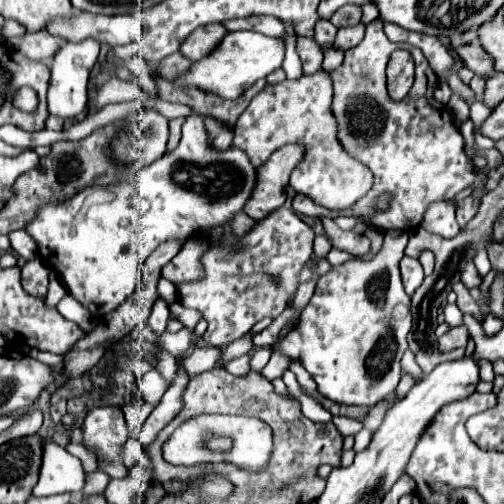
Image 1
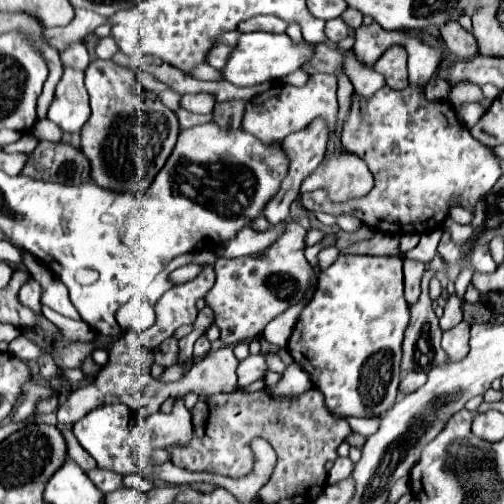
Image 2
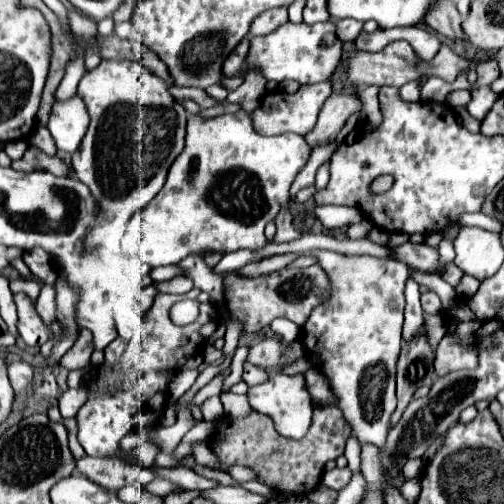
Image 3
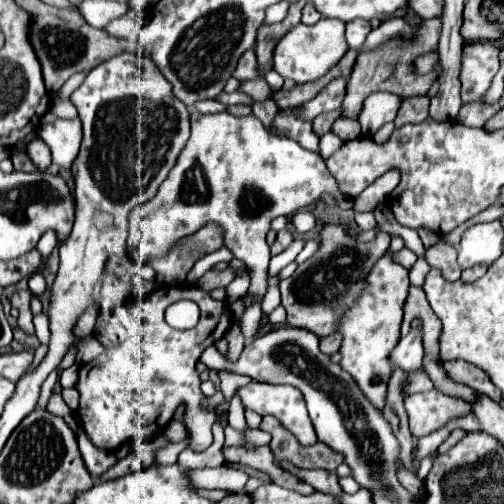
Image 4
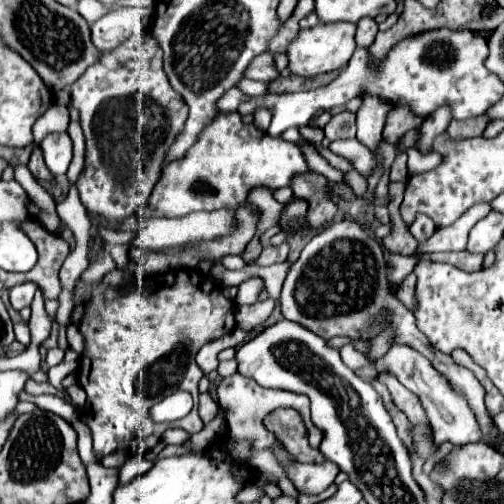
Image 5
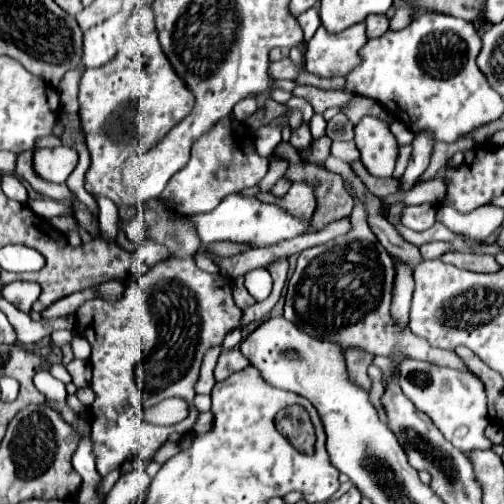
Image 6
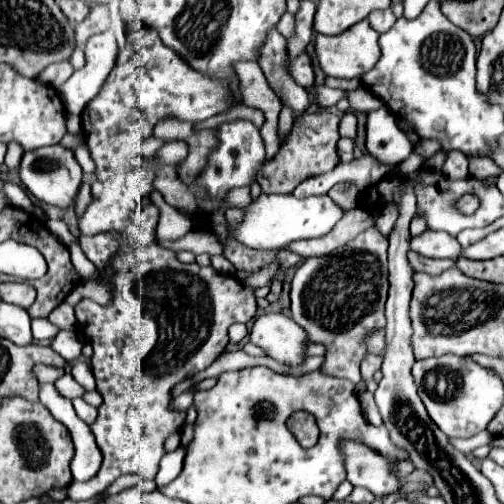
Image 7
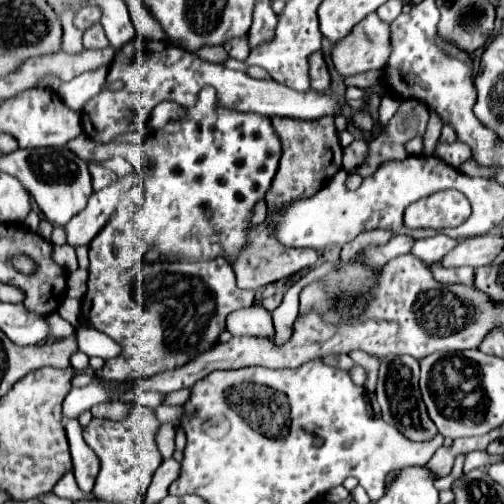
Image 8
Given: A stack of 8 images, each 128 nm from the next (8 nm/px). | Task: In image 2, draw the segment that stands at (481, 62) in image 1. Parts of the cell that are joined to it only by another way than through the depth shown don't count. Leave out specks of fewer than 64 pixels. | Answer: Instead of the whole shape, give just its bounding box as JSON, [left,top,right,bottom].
[440,22,478,60]

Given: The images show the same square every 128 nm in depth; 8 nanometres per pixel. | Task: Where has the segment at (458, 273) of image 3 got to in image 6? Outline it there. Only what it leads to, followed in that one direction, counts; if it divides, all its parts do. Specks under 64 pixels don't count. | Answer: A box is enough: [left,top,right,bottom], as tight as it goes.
[440,250,500,272]

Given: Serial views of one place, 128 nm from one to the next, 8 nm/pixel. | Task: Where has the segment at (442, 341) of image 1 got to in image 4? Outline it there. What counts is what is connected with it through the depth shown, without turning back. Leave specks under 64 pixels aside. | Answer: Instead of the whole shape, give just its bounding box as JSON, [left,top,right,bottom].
[442,360,502,402]

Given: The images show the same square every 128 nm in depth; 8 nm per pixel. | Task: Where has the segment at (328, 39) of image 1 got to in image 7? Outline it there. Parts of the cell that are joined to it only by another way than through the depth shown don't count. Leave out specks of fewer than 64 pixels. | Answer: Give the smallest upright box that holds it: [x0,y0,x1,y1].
[368,8,396,34]

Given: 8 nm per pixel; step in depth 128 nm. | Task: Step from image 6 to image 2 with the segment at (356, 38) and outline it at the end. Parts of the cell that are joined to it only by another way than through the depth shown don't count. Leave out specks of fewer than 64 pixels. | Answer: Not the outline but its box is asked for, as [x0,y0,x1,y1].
[220,32,312,86]

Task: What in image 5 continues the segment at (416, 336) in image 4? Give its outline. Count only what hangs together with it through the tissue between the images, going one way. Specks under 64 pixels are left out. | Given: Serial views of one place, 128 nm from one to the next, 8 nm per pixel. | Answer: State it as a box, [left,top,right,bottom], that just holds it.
[340,344,484,446]

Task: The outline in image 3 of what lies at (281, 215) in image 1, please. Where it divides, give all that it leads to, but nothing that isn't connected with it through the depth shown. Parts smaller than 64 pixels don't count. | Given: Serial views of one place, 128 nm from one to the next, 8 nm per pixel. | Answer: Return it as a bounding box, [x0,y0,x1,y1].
[224,266,328,334]

